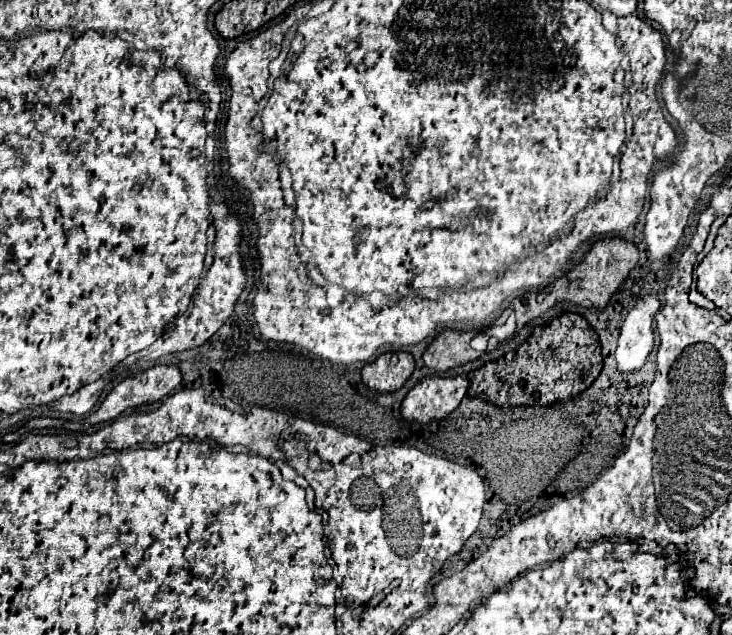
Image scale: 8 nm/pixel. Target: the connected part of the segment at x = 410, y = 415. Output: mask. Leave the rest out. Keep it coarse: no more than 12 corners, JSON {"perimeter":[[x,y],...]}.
{"perimeter":[[428,377],[402,401],[402,417],[428,423],[466,397],[468,377]]}

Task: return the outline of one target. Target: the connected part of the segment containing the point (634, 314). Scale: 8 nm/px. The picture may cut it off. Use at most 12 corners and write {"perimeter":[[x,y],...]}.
{"perimeter":[[646,295],[620,327],[616,361],[636,371],[654,345],[658,297]]}

